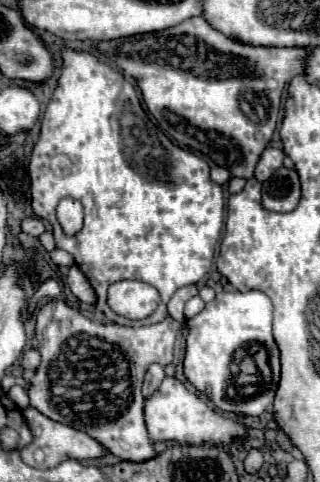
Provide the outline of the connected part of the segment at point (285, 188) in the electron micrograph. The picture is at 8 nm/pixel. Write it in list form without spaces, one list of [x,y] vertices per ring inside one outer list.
[[[286,167],[278,169],[262,185],[262,205],[268,211],[292,211],[300,201],[300,183],[298,173]]]

